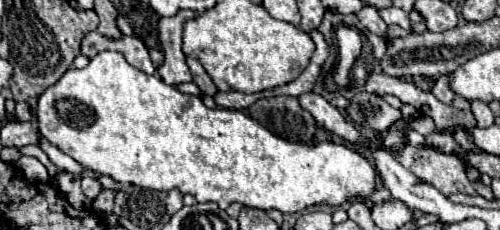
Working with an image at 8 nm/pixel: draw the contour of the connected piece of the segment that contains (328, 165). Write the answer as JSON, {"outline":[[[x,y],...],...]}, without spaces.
{"outline":[[[98,52],[90,64],[82,70],[68,70],[54,86],[50,86],[40,98],[38,98],[38,106],[36,106],[36,114],[38,114],[38,128],[40,134],[46,136],[54,146],[58,146],[64,154],[72,156],[80,166],[96,172],[96,174],[104,174],[114,178],[120,184],[134,184],[140,188],[150,188],[150,190],[174,190],[178,188],[182,194],[192,194],[198,202],[216,202],[222,210],[226,210],[232,202],[240,202],[248,208],[260,208],[260,210],[280,210],[282,214],[296,214],[302,212],[310,206],[316,204],[328,204],[328,206],[342,206],[346,202],[350,202],[350,198],[360,196],[360,198],[370,198],[376,192],[376,168],[356,150],[344,146],[344,144],[336,144],[336,142],[318,142],[318,144],[306,144],[306,142],[290,142],[284,140],[276,134],[272,134],[270,130],[266,130],[260,122],[256,122],[254,118],[250,118],[248,114],[244,114],[242,110],[228,110],[228,108],[206,108],[204,102],[198,96],[190,96],[190,94],[182,94],[180,90],[176,90],[174,86],[164,84],[160,78],[156,76],[148,76],[142,70],[130,66],[126,62],[126,58],[118,52]]]}

